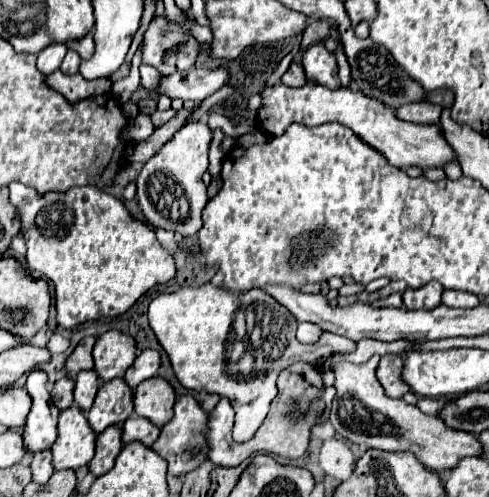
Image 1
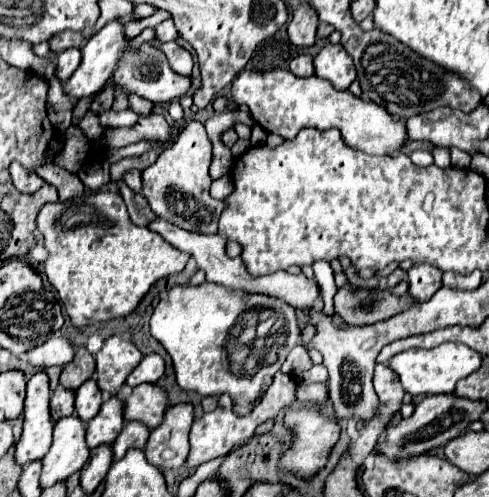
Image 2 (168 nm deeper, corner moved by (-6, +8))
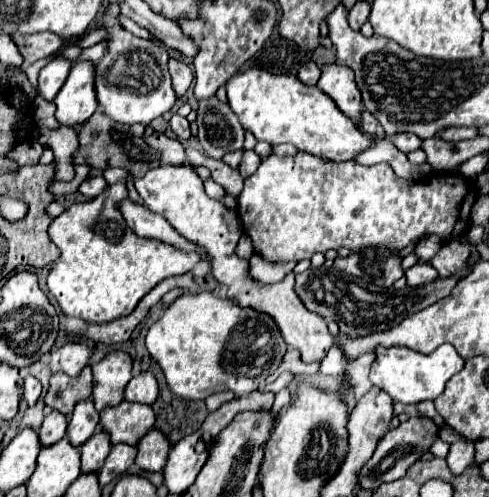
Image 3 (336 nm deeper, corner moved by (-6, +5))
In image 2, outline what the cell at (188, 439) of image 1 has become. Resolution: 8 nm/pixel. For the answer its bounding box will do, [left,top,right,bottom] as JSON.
[144,404,194,470]

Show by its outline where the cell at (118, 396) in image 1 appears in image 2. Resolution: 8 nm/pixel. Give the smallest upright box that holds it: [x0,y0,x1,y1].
[86,396,124,448]

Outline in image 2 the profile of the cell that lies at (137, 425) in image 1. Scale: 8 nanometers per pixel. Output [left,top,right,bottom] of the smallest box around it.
[114,420,150,460]

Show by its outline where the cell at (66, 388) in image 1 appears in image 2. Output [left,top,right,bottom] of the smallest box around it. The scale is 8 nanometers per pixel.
[50,388,74,420]

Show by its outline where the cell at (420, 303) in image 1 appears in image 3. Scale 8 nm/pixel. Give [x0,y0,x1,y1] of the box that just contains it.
[406,263,438,287]

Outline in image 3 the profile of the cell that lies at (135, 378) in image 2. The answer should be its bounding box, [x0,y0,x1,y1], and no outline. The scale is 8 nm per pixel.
[124,371,158,405]

